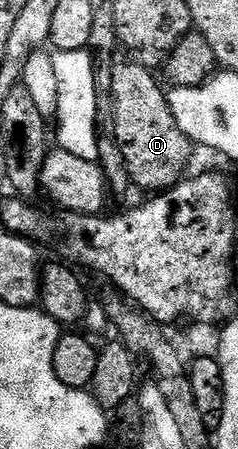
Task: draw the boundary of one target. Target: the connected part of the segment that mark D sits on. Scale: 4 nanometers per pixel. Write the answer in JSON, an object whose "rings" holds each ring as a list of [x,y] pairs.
{"rings":[[[115,62],[112,69],[111,125],[114,142],[124,157],[126,171],[135,188],[150,191],[146,193],[169,191],[187,174],[186,166],[190,163],[192,150],[190,138],[176,125],[167,94],[158,88],[155,72],[136,62],[125,62]]]}

